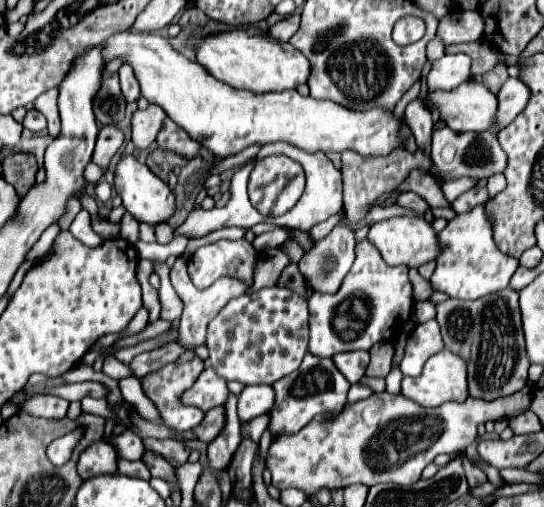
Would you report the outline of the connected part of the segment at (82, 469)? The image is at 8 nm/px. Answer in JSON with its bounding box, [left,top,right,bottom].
[77,440,117,480]

